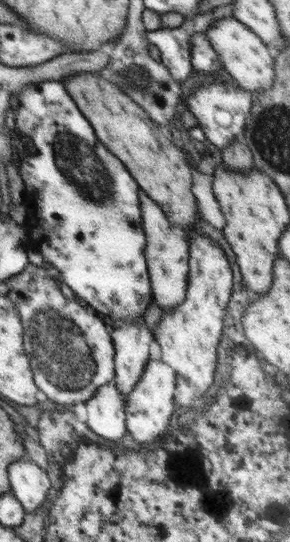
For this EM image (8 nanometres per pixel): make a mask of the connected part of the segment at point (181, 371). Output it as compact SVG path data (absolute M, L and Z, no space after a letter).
M192 232L190 245L190 297L186 297L186 305L178 304L169 312L162 313L153 332L161 351L161 360L174 369L179 379L196 385L200 395L212 385L214 379L216 348L231 294L232 272L228 259L213 239Z

